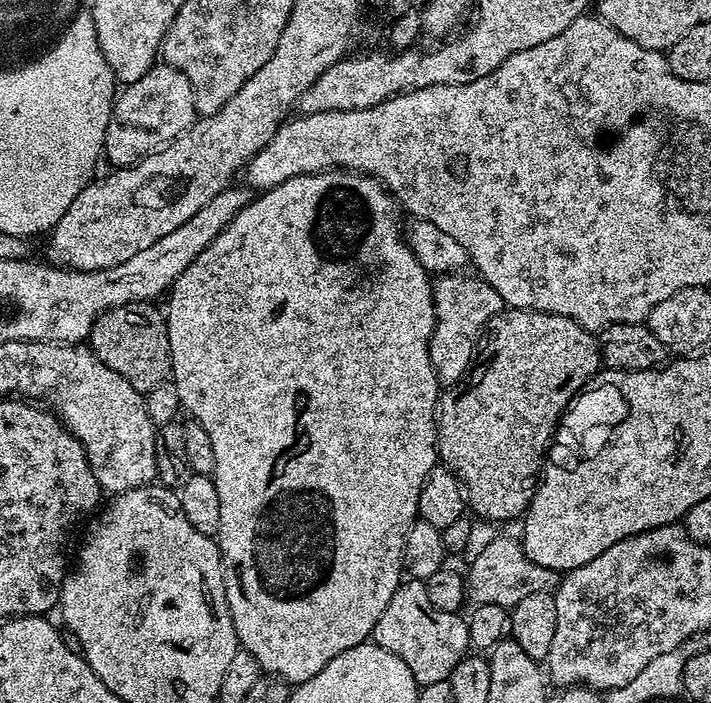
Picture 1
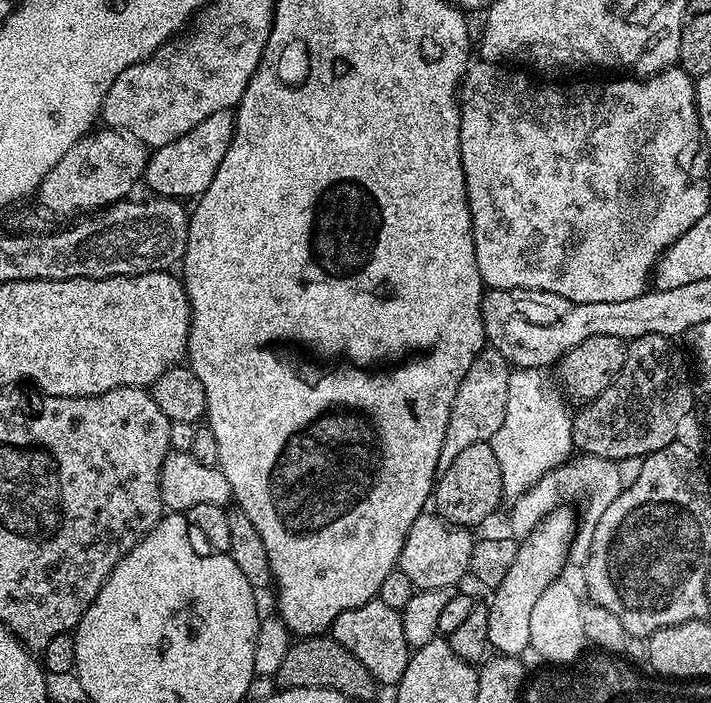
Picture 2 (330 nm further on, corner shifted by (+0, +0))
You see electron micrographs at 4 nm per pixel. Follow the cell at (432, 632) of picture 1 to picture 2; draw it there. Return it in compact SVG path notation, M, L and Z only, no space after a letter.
M379 598L338 614L332 623L330 635L339 644L346 646L346 650L350 650L350 654L354 654L354 658L366 666L366 670L370 670L377 685L395 686L400 683L402 674L406 674L410 649L402 630L402 618L397 609L386 606L386 602Z

